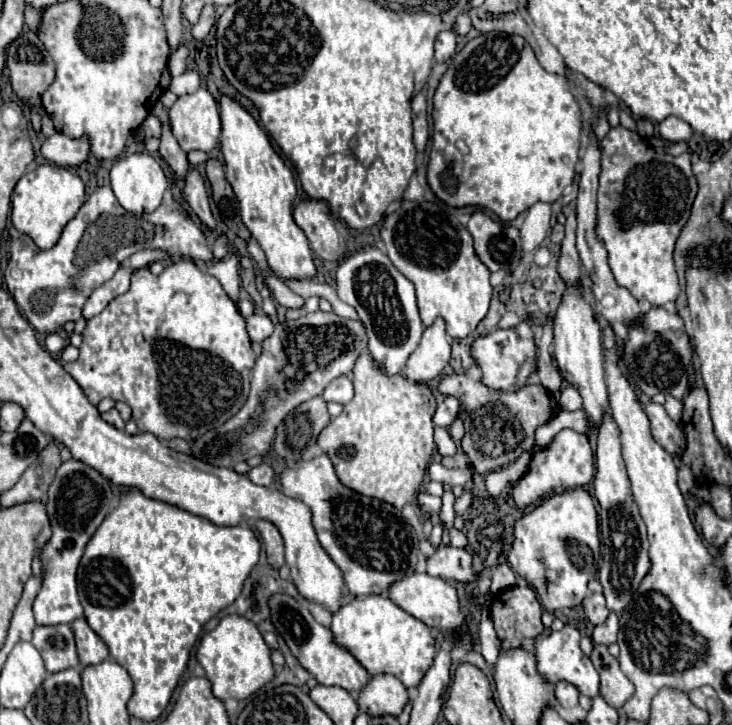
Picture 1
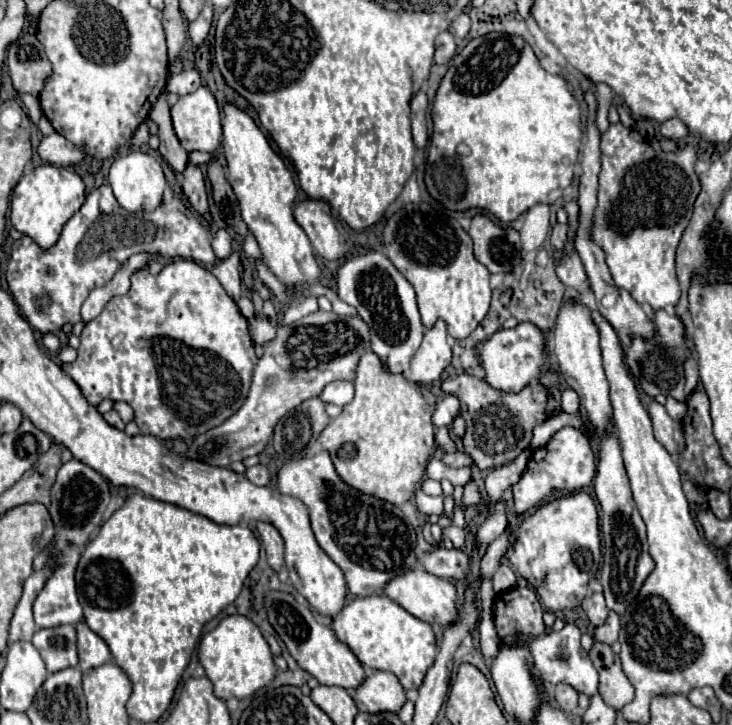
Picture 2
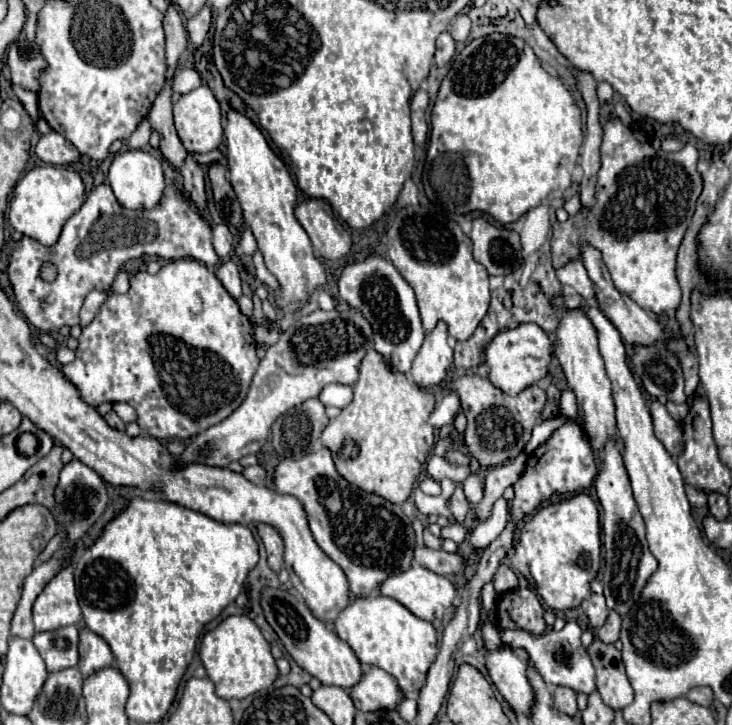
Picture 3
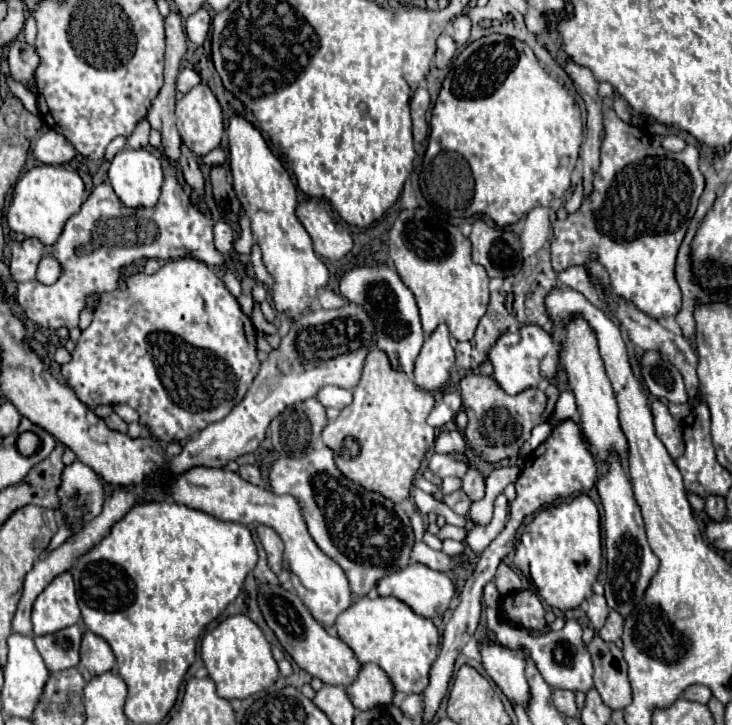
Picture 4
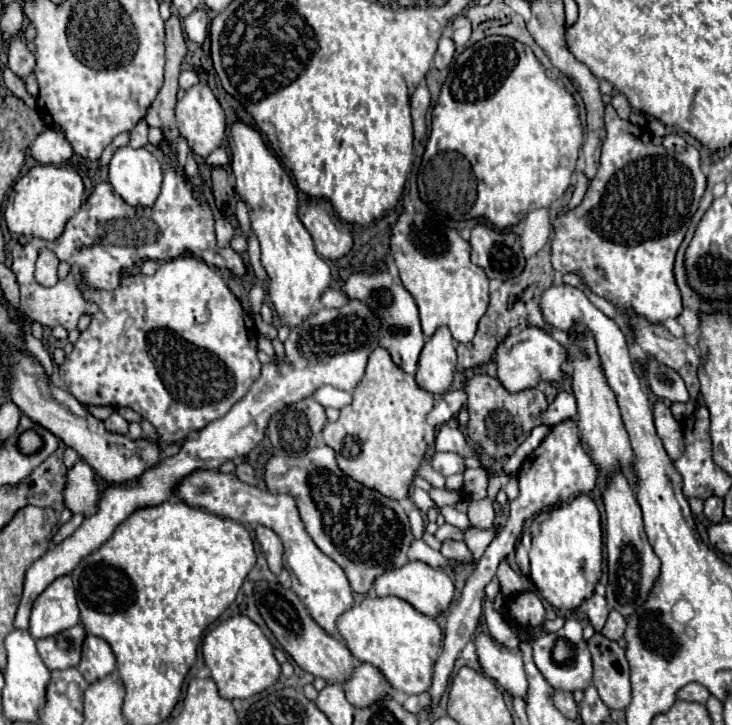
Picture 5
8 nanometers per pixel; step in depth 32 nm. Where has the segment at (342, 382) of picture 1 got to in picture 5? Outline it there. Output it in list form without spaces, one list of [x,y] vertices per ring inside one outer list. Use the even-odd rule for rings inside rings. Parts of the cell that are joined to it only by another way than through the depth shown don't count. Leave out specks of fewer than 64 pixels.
[[[320,386],[312,398],[322,404],[324,408],[344,408],[352,402],[352,395],[348,392],[340,392],[338,388],[332,388],[332,386]]]

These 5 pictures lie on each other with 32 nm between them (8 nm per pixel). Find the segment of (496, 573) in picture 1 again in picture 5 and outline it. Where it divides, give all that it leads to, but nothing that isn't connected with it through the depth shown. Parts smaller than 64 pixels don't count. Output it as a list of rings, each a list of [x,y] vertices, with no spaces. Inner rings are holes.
[[[508,562],[500,564],[498,566],[498,574],[496,578],[500,580],[500,588],[506,596],[516,596],[516,594],[522,594],[526,590],[524,586],[524,578],[520,574],[516,574]]]

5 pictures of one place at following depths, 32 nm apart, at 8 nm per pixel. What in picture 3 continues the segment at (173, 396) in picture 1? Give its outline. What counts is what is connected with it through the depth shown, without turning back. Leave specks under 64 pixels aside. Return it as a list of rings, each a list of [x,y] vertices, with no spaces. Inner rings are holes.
[[[182,258],[182,260],[170,260],[168,264],[164,264],[160,268],[158,274],[150,276],[148,272],[136,272],[134,276],[130,276],[130,290],[126,294],[110,294],[106,298],[106,302],[102,304],[100,312],[96,314],[96,318],[82,330],[80,338],[78,338],[78,348],[76,348],[76,358],[62,366],[62,374],[66,376],[66,380],[70,380],[80,398],[90,404],[92,408],[96,408],[102,402],[126,402],[130,406],[136,408],[138,412],[138,426],[142,430],[146,430],[150,436],[158,438],[158,440],[188,440],[194,434],[204,432],[206,428],[210,428],[212,424],[218,424],[220,420],[224,420],[226,416],[232,414],[232,410],[236,410],[246,392],[248,386],[258,370],[258,356],[256,356],[256,340],[254,340],[254,332],[252,332],[252,324],[250,320],[240,312],[236,300],[226,292],[226,288],[222,286],[222,282],[216,278],[216,274],[212,270],[208,270],[204,264],[196,262],[194,258]]]

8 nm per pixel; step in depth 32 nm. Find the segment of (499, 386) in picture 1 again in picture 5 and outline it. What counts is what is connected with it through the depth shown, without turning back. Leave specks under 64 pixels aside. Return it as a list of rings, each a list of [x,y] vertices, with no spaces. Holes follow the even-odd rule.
[[[528,326],[518,334],[510,334],[496,350],[494,362],[498,366],[498,380],[508,388],[508,392],[520,392],[526,388],[534,388],[540,382],[558,382],[564,378],[564,364],[570,354],[564,346],[560,346],[552,336],[548,336],[542,328]]]

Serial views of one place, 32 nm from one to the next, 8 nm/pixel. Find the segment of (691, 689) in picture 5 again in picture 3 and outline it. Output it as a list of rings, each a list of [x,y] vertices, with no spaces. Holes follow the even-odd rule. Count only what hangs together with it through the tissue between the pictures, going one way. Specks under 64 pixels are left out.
[[[698,686],[698,688],[692,688],[692,690],[686,694],[686,698],[688,698],[690,702],[696,702],[696,704],[700,704],[700,706],[710,708],[710,706],[712,706],[712,700],[714,700],[714,694],[712,694],[712,690],[710,690],[708,686]]]

